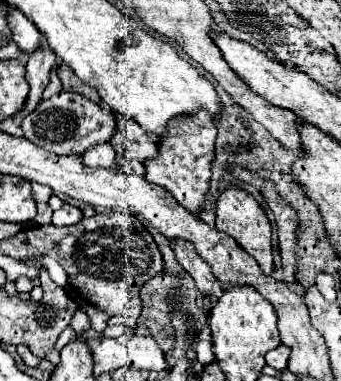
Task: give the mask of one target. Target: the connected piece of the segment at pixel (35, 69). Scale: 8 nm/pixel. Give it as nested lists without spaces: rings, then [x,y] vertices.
[[[39,47],[39,51],[29,55],[29,59],[27,59],[27,83],[29,83],[31,91],[29,91],[27,103],[21,111],[21,117],[29,115],[37,107],[37,103],[41,101],[41,93],[49,83],[49,73],[55,65],[55,59],[57,59],[55,53],[49,51],[47,47]]]

